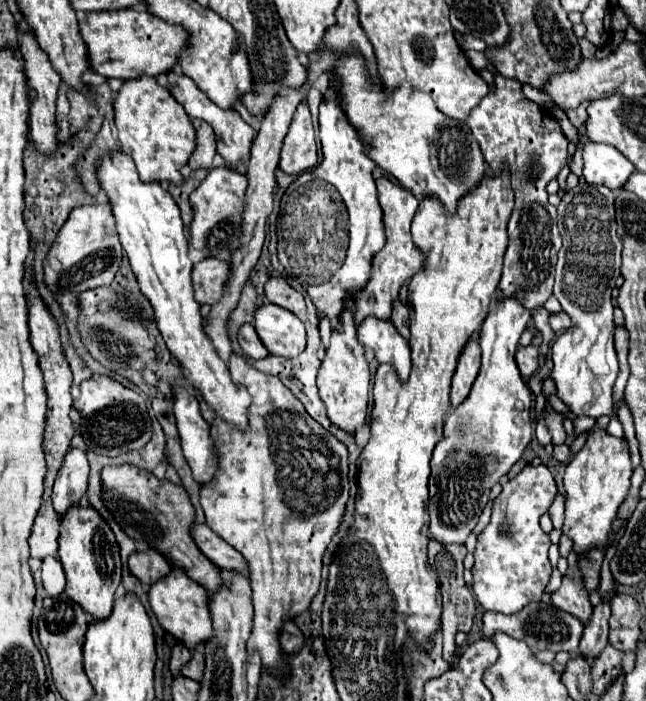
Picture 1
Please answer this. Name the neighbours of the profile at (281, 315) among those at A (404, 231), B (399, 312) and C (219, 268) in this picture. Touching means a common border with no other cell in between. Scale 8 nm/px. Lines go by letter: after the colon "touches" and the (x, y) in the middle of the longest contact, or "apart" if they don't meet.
A: apart
B: apart
C: apart

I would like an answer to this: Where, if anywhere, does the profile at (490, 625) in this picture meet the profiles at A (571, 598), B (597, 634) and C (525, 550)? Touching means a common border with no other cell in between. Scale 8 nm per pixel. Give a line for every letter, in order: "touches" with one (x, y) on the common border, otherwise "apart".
A: touches (568, 613)
B: touches (580, 638)
C: touches (514, 612)

